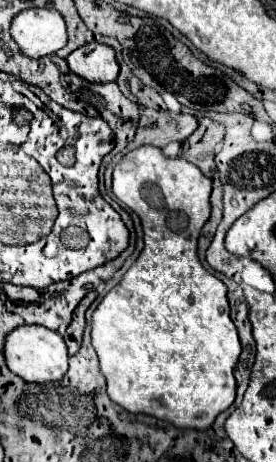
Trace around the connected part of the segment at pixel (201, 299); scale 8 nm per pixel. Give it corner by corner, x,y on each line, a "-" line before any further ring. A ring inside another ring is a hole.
142,145
116,163
112,193
138,213
144,229
144,251
92,315
92,345
108,381
108,397
130,413
146,413
180,429
208,429
234,403
232,371
242,351
236,325
230,319
226,285
204,269
196,253
200,229
210,217
212,181
190,161
172,159
160,147

